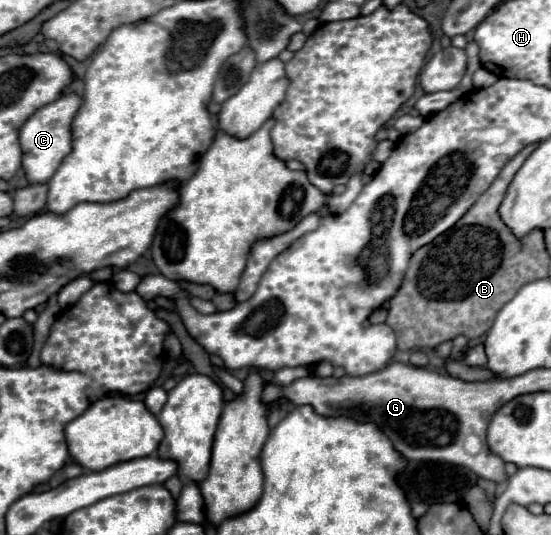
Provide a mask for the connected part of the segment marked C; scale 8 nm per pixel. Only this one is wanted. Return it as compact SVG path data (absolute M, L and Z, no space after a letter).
M61 94L55 102L39 108L21 128L19 142L23 148L23 170L27 174L29 182L47 182L61 160L71 152L71 120L77 114L77 108L81 108L81 96Z

